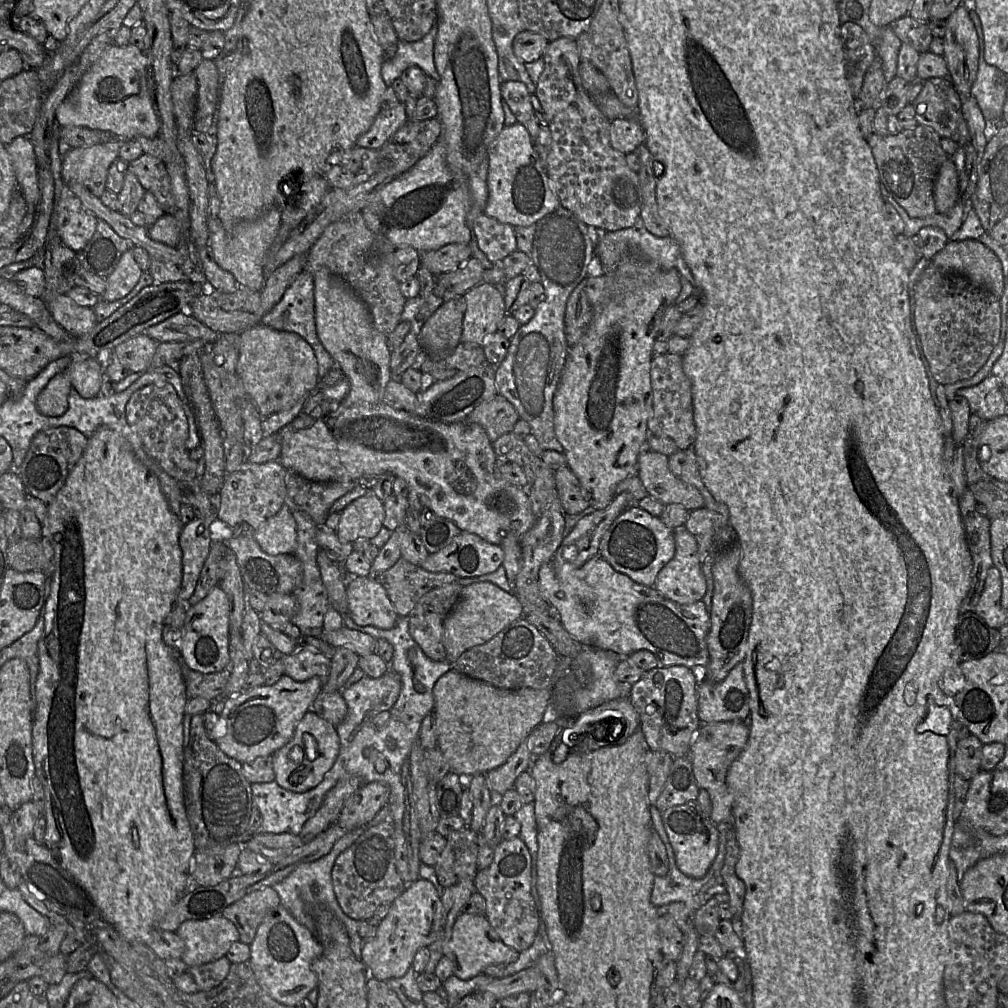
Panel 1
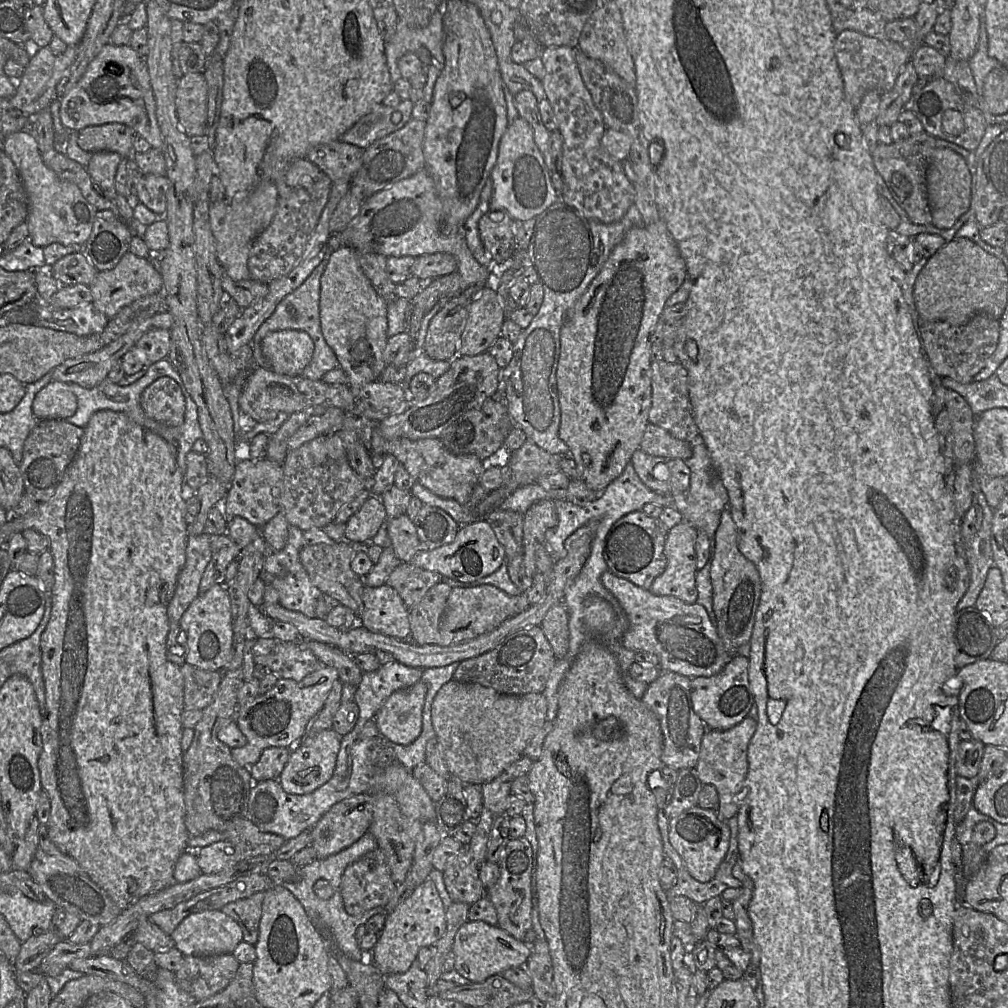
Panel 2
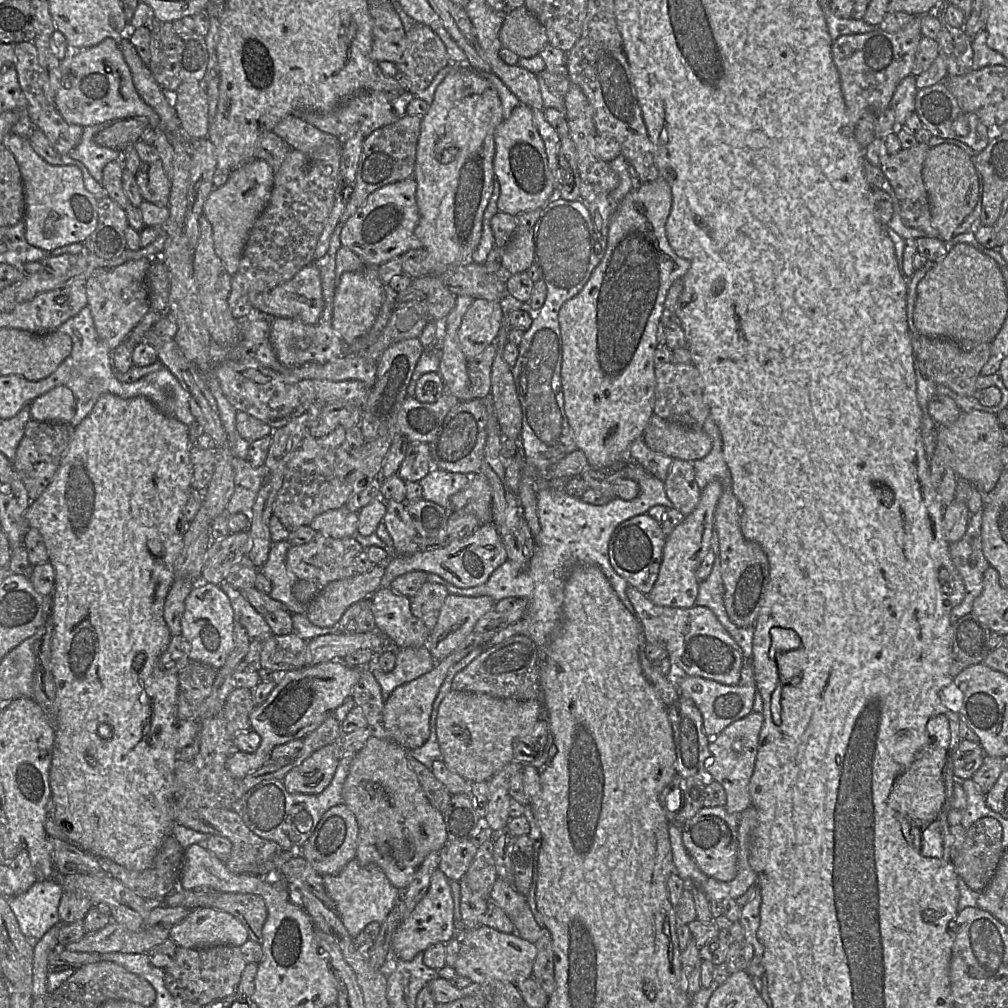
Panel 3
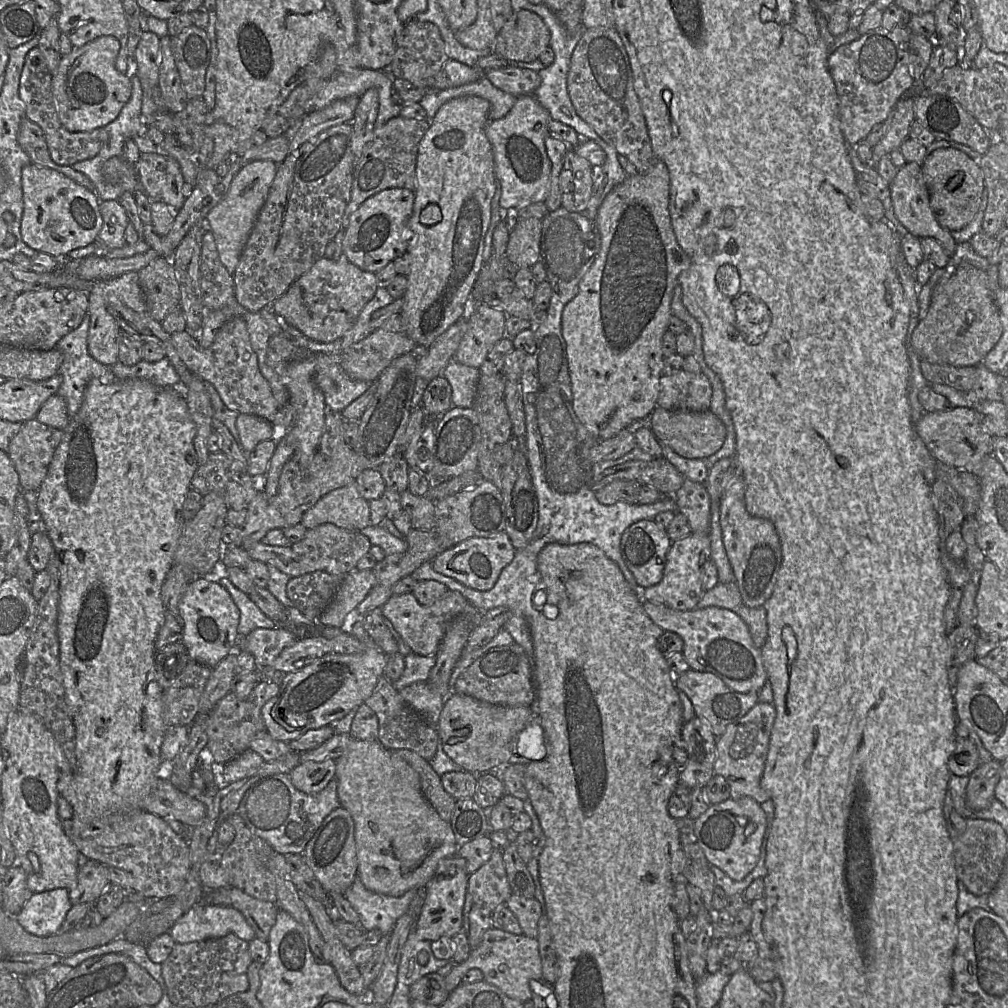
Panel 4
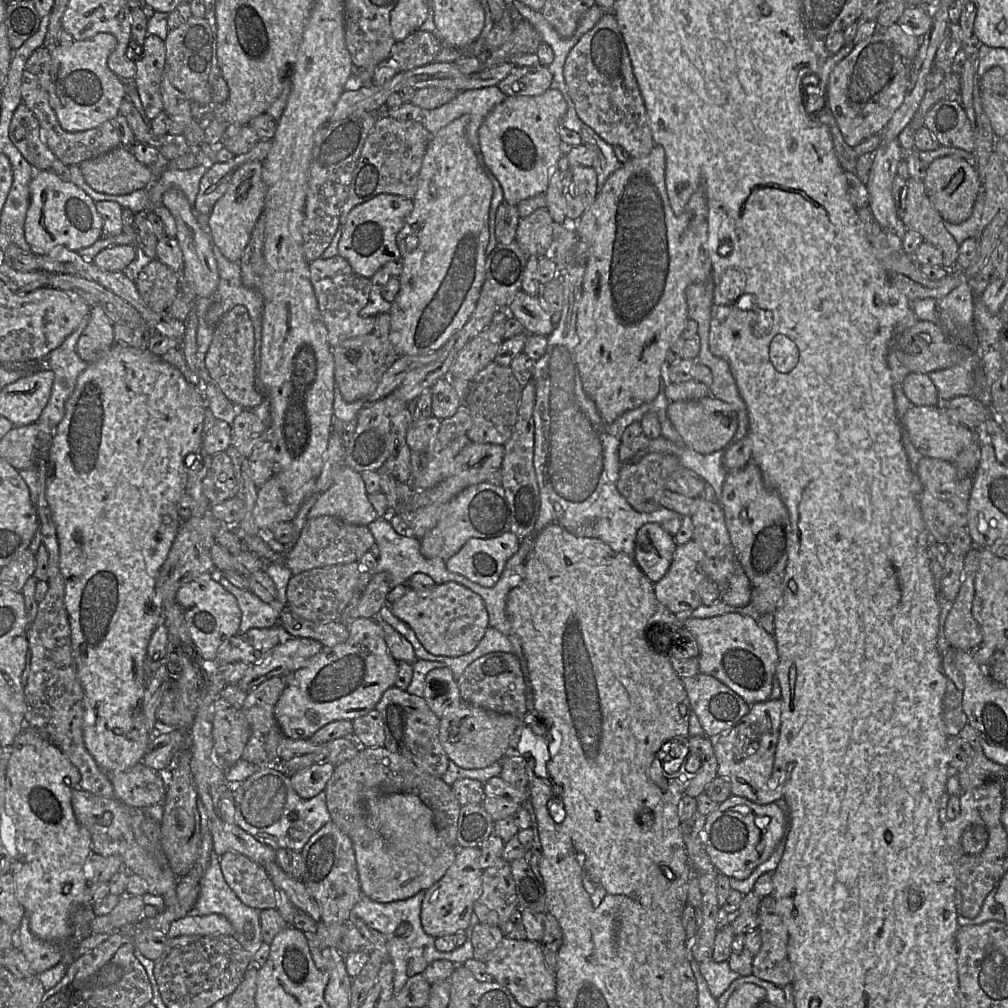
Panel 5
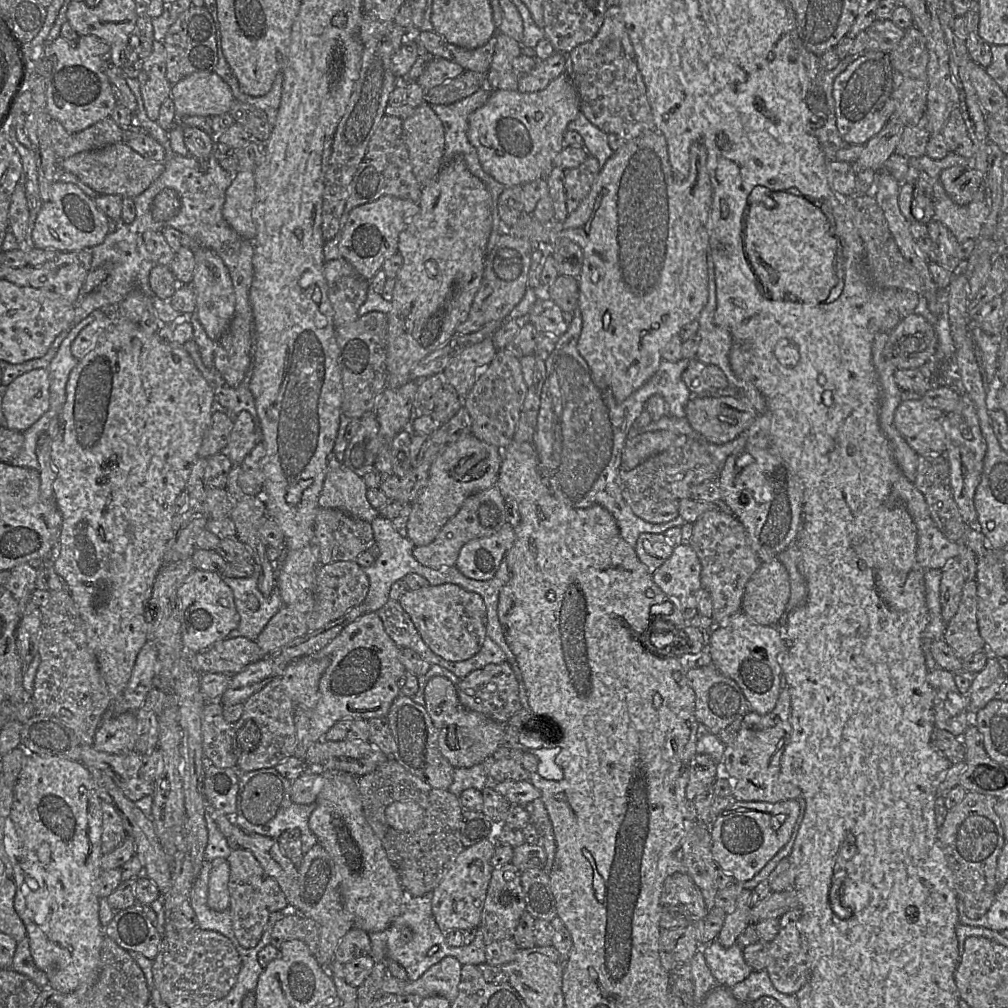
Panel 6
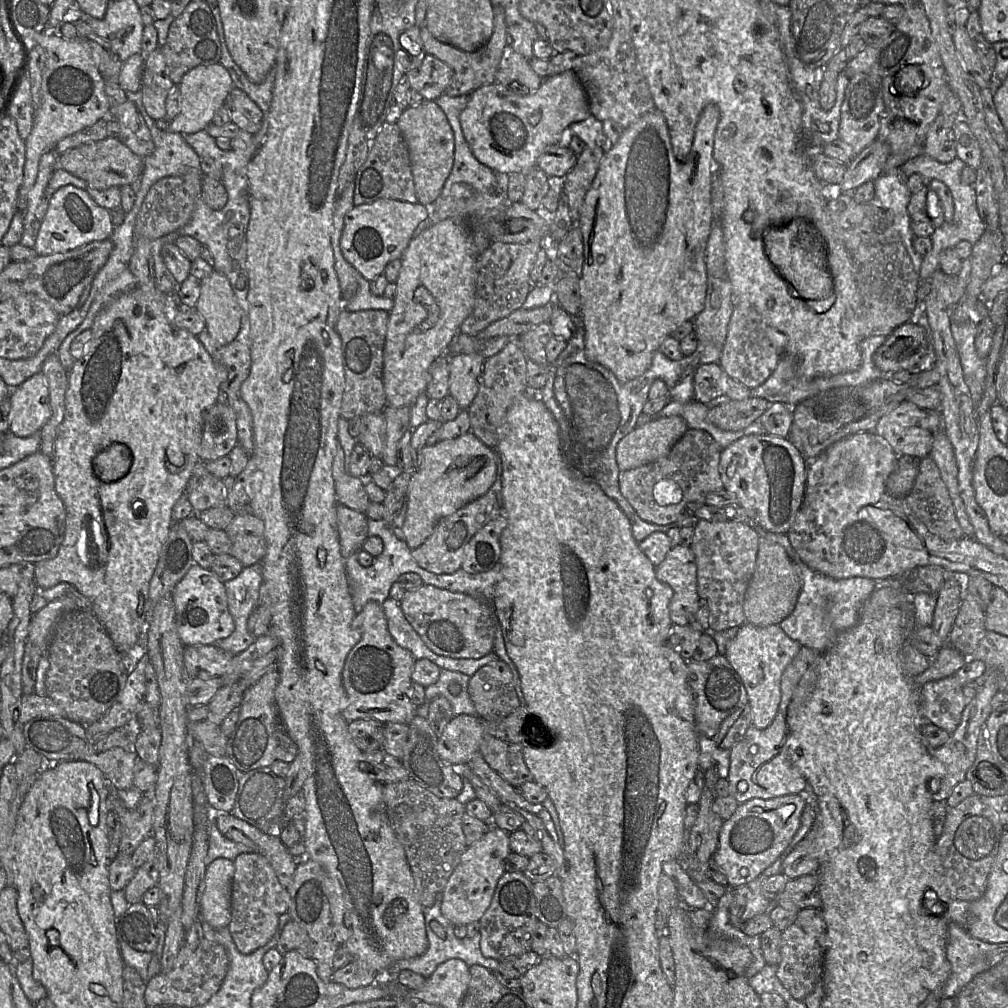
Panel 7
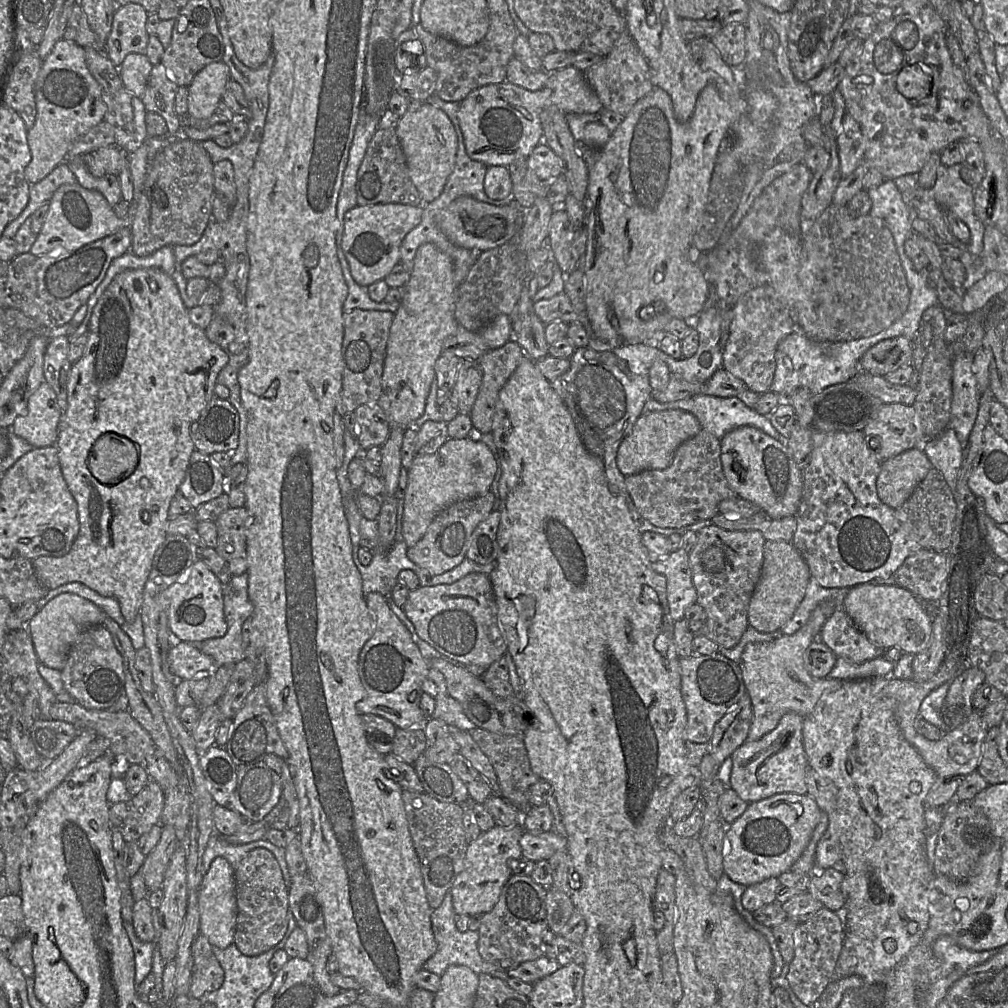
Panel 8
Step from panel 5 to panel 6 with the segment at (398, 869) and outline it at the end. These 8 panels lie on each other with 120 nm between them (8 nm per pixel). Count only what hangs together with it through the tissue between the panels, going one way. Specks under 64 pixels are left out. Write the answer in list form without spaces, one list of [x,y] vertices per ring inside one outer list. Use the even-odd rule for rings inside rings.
[[[413,800],[395,801],[385,809],[385,818],[395,830],[412,833],[421,827],[424,810]]]

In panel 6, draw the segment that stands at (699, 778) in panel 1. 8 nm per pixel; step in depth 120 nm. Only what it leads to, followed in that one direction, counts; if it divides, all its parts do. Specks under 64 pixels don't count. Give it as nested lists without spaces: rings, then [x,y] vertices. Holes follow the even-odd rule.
[[[785,687],[781,689],[775,708],[770,713],[760,715],[750,710],[743,717],[741,728],[735,740],[726,745],[721,762],[722,773],[733,782],[735,801],[776,803],[800,797],[799,787],[780,780],[781,757],[792,732],[790,715],[791,699]]]

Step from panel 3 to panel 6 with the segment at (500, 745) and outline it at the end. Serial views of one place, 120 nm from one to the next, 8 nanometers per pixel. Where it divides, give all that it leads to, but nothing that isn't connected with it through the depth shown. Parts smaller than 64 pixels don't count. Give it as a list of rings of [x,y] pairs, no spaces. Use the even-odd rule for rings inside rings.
[[[459,707],[439,730],[439,749],[454,768],[470,768],[484,762],[502,745],[505,730],[506,723],[497,722],[479,712]]]

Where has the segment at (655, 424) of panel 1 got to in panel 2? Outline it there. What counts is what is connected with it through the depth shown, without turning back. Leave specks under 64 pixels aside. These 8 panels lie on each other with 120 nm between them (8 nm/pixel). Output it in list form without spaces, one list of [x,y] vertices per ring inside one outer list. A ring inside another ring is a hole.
[[[663,359],[652,361],[651,385],[652,404],[648,416],[649,423],[663,428],[673,437],[685,442],[690,442],[699,435],[689,397],[686,369],[679,362],[670,363]]]

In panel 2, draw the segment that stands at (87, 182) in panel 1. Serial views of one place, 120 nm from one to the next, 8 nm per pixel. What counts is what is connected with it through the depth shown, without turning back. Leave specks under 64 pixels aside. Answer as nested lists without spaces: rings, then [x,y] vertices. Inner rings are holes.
[[[99,151],[85,167],[94,185],[110,200],[118,195],[115,189],[115,174],[122,157],[116,152]]]

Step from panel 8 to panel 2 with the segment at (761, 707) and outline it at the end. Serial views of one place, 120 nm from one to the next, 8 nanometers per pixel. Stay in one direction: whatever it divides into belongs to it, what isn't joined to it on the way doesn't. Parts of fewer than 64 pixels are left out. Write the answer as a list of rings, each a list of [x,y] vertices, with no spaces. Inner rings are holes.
[[[611,571],[602,574],[601,582],[618,600],[629,620],[622,645],[635,653],[647,651],[655,654],[663,672],[675,672],[688,678],[712,676],[719,673],[735,655],[726,651],[715,623],[711,622],[702,605],[688,604],[672,596],[654,595]]]

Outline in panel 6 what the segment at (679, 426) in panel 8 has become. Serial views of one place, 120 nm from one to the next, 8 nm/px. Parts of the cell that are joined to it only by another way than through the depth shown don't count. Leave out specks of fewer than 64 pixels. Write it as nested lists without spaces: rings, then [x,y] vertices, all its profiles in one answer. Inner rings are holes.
[[[658,430],[627,439],[621,455],[621,469],[636,468],[648,458],[667,450],[677,437],[671,431]]]

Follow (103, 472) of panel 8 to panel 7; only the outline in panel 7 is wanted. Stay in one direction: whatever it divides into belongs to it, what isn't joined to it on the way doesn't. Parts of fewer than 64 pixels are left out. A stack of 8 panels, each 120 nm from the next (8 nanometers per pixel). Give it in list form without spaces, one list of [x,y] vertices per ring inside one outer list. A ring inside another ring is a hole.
[[[114,443],[101,452],[93,460],[96,475],[106,482],[118,482],[129,472],[133,464],[133,453],[122,443]]]

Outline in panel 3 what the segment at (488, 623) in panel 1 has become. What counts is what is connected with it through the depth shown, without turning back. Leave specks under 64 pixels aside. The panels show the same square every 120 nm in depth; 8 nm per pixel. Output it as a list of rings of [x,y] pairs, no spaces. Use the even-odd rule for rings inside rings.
[[[450,593],[426,643],[433,660],[439,662],[455,651],[494,603],[488,596],[469,597]]]

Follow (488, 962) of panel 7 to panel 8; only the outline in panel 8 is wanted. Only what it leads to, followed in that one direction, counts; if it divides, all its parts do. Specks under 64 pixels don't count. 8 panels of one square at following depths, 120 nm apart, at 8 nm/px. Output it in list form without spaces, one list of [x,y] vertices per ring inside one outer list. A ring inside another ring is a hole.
[[[448,892],[441,905],[432,911],[431,924],[437,943],[437,950],[435,954],[424,963],[422,969],[442,976],[449,966],[463,965],[470,968],[477,975],[486,973],[498,977],[505,982],[511,978],[508,976],[506,970],[496,967],[482,959],[478,952],[479,931],[467,930],[460,932],[456,927],[456,916],[458,915],[456,915],[453,909],[452,895]]]

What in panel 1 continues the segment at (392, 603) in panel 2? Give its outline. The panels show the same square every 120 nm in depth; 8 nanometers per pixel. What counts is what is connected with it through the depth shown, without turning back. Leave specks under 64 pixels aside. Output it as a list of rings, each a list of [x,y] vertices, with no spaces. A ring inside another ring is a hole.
[[[349,576],[347,615],[358,625],[391,629],[398,614],[385,588],[374,576]]]

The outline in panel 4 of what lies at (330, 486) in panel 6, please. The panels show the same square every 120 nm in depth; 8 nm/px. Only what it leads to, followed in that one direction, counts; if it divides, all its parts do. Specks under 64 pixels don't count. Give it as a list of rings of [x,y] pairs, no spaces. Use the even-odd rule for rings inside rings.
[[[356,481],[320,498],[302,516],[306,529],[332,523],[347,530],[360,531],[371,525],[369,502],[358,492]]]

